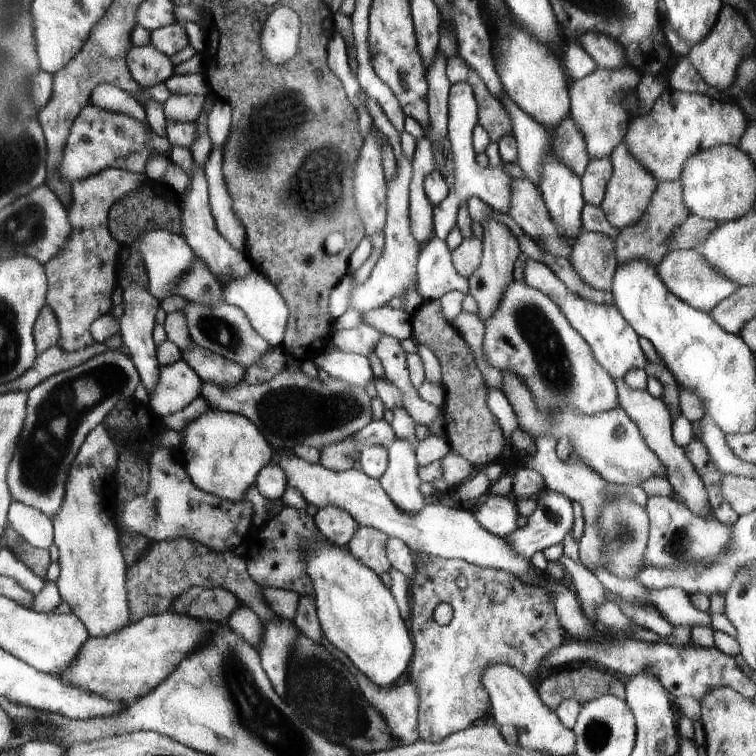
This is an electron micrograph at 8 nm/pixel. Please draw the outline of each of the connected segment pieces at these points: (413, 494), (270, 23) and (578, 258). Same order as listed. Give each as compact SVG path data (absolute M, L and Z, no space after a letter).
M396 438L387 448L389 461L384 474L379 478L393 502L406 512L419 512L425 507L424 496L420 492L418 478L417 450L412 440Z
M280 5L270 14L261 36L265 57L274 65L291 61L299 51L301 22L294 9Z
M582 230L572 244L568 260L576 270L579 282L600 292L611 291L618 261L613 238L598 232Z

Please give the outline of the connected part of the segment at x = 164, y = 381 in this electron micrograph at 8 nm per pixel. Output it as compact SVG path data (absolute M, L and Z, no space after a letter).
M184 359L170 366L161 366L157 389L150 403L165 418L182 412L204 394L204 380L198 371Z

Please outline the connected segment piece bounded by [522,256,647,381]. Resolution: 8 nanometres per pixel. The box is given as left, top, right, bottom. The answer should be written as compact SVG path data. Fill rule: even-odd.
M526 256L524 261L522 276L526 284L545 293L558 306L558 309L568 318L569 324L581 334L586 344L593 350L598 364L615 381L618 378L623 378L626 372L637 367L646 368L647 359L639 346L640 338L630 328L630 324L624 320L615 305L594 304L594 302L588 302L588 300L580 298L580 295L570 292L569 287L564 282L558 280L550 268L547 268L538 260L532 260L528 256Z

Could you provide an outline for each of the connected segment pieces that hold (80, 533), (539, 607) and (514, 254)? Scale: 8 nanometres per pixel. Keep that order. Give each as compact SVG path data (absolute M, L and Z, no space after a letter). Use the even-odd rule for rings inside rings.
M102 423L86 439L68 482L64 510L55 522L55 542L61 548L58 586L63 600L72 605L92 637L113 635L132 623L129 603L129 564L122 544L117 509L120 506L114 481L121 454L118 441L124 435Z
M420 555L415 560L414 580L409 582L409 594L412 596L410 632L414 636L416 651L408 677L414 680L420 698L418 730L424 742L442 742L446 736L466 730L484 716L490 704L490 694L483 685L483 675L494 664L508 664L531 679L540 675L542 660L564 644L565 625L558 617L554 596L542 586L526 584L524 580L503 571L481 568L461 559ZM460 576L467 580L464 589L456 585ZM442 603L452 607L452 620L446 626L440 626L434 620L434 611Z
M484 220L482 222L484 236L482 236L482 260L480 266L474 270L474 274L468 278L470 294L477 303L478 312L476 316L482 320L482 324L486 324L486 320L492 316L492 312L498 308L498 304L502 306L500 298L502 294L506 294L508 284L514 280L514 263L519 256L519 246L516 238L513 235L513 230L510 230L502 222L498 220Z

